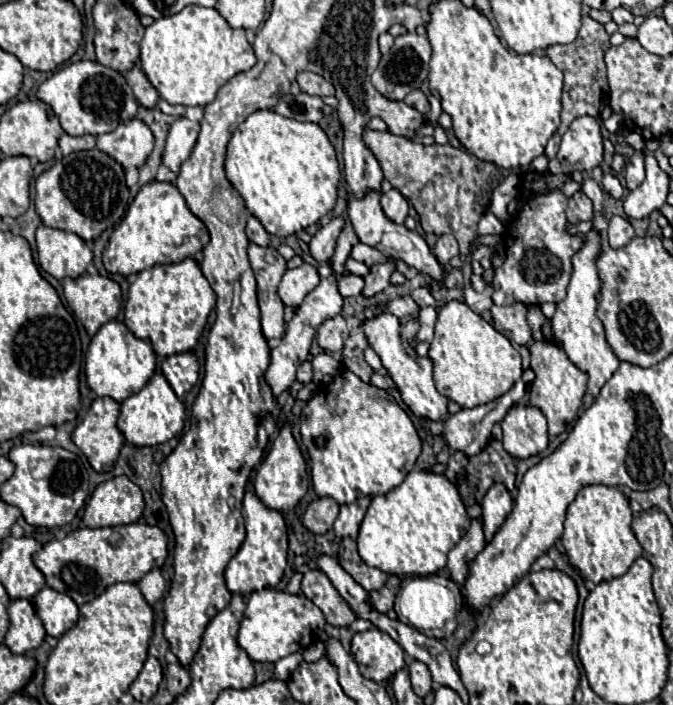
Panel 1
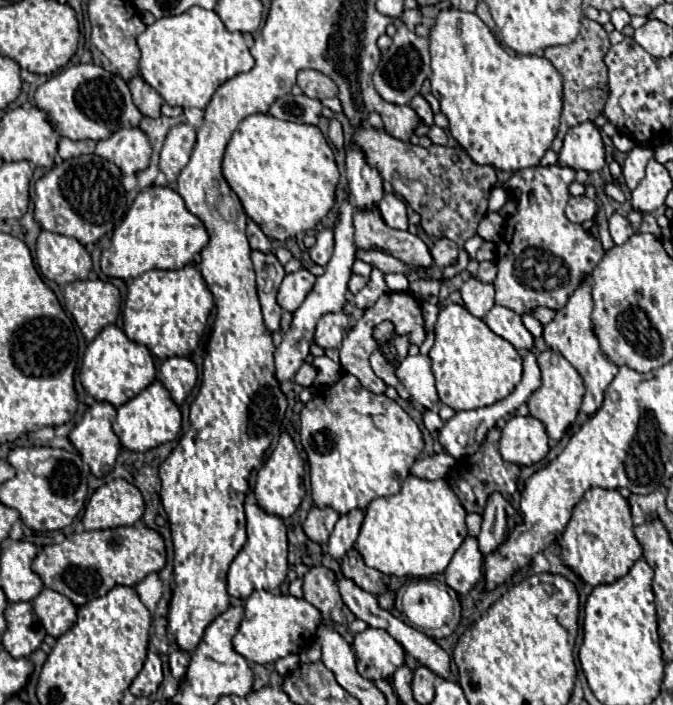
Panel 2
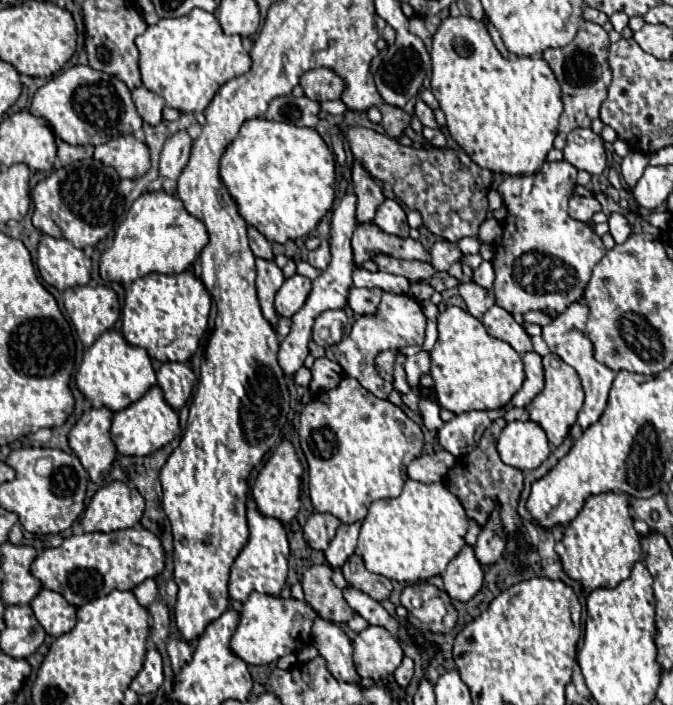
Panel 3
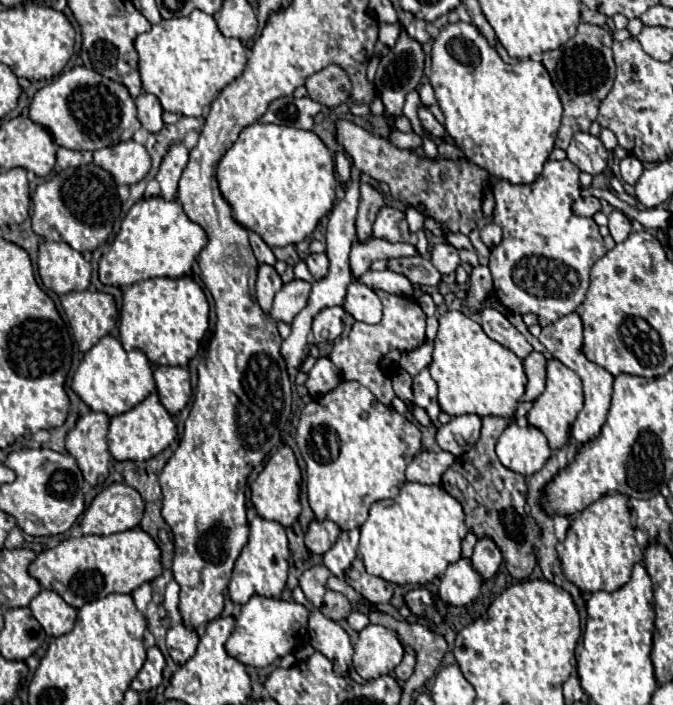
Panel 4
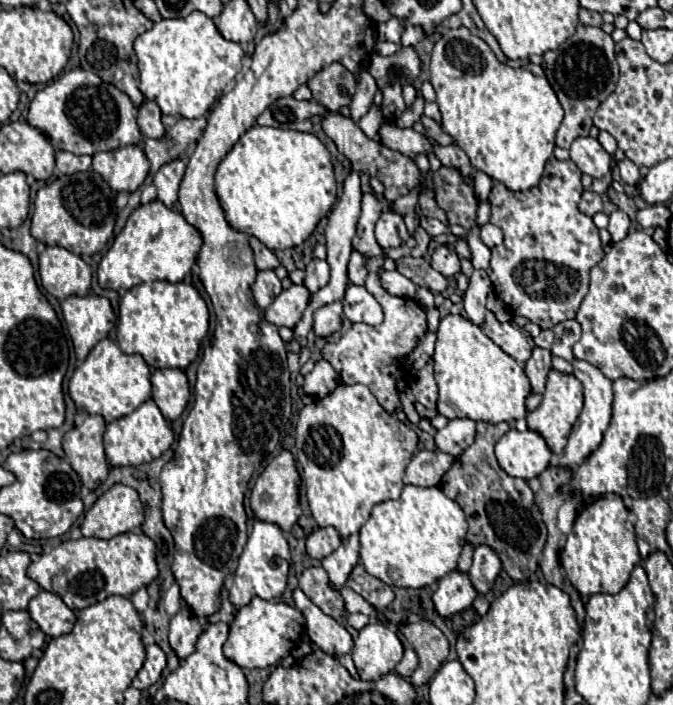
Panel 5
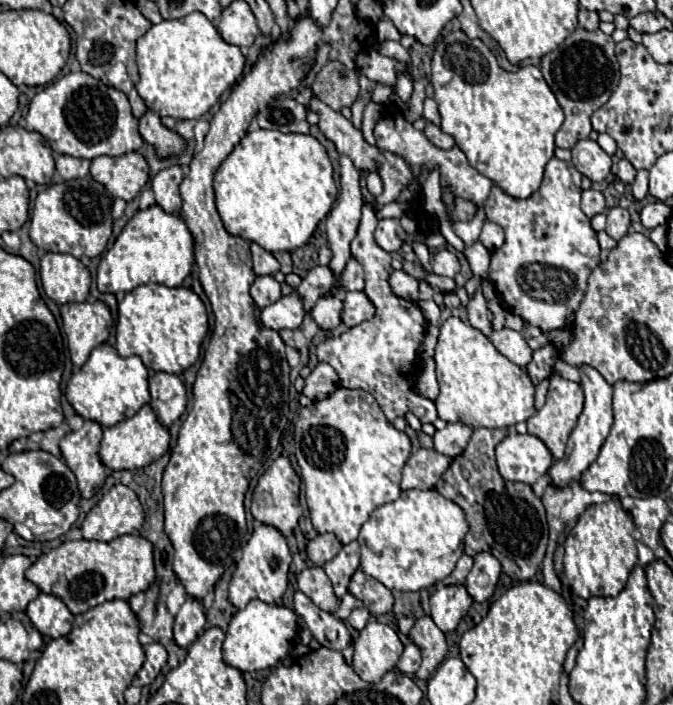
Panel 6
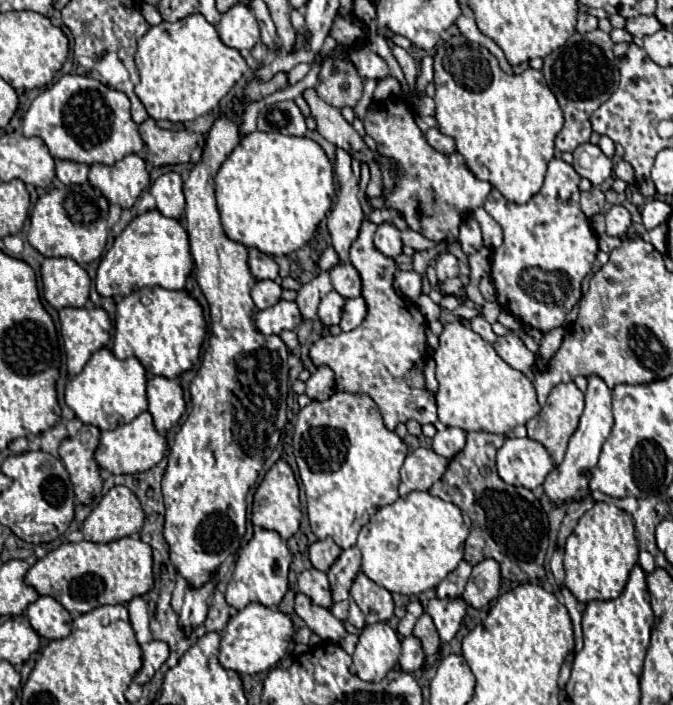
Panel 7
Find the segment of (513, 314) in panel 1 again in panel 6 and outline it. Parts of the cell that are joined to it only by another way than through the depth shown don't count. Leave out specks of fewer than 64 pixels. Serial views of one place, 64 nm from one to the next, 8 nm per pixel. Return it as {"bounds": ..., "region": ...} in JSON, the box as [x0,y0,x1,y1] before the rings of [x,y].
{"bounds":[490,328,532,370],"region":[[[502,328],[500,332],[492,332],[490,340],[500,354],[504,354],[510,362],[514,362],[522,370],[526,370],[526,366],[532,360],[532,350],[520,332],[514,332],[510,328]]]}

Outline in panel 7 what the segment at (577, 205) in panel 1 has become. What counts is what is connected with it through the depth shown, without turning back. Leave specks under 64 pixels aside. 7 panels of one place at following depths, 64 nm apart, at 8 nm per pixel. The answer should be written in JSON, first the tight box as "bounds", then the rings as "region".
{"bounds":[580,188,606,218],"region":[[[598,188],[582,192],[582,196],[580,196],[580,208],[588,218],[594,216],[594,214],[604,212],[604,204],[606,204],[606,198]]]}

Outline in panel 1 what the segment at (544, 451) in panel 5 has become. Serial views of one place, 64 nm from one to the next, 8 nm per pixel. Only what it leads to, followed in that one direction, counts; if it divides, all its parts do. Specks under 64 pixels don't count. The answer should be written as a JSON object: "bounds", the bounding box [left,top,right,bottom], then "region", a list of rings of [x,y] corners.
{"bounds":[502,406,548,460],"region":[[[514,406],[502,420],[504,450],[518,460],[526,460],[546,450],[548,430],[546,420],[532,406]]]}

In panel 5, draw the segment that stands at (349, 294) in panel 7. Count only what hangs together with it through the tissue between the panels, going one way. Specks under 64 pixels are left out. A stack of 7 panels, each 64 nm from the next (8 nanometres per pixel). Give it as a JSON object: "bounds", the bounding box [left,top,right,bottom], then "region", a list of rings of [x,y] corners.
{"bounds":[348,252,366,286],"region":[[[352,252],[350,262],[348,262],[348,282],[352,286],[362,286],[366,280],[366,268],[364,268],[364,258],[358,252]]]}

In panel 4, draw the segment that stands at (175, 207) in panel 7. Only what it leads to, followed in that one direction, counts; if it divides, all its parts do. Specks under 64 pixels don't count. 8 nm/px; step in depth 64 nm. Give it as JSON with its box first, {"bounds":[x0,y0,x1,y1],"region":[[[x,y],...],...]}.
{"bounds":[158,144,188,200],"region":[[[176,144],[168,150],[168,154],[162,160],[162,166],[158,170],[158,184],[160,184],[160,196],[164,200],[174,200],[178,190],[178,180],[184,172],[184,166],[188,162],[188,150],[184,144]]]}

